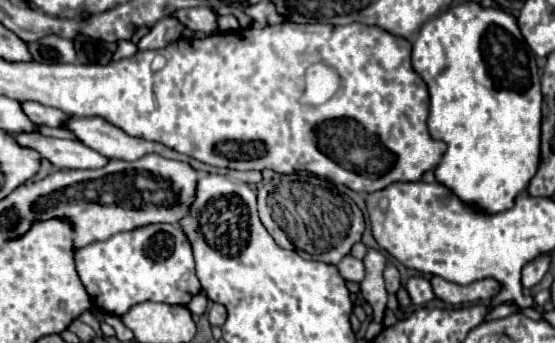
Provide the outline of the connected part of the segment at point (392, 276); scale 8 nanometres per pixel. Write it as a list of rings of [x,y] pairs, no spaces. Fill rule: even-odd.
[[[387,265],[387,269],[385,269],[385,285],[387,285],[389,293],[397,293],[397,289],[401,287],[399,271],[397,271],[395,265]]]

